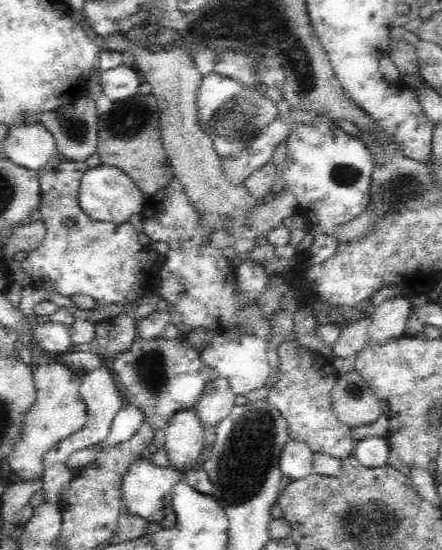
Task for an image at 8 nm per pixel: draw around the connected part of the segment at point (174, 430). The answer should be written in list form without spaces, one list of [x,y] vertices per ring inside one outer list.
[[[192,408],[181,410],[169,420],[164,429],[163,448],[168,454],[170,465],[180,471],[198,466],[201,453],[205,450],[204,428],[198,414]]]

